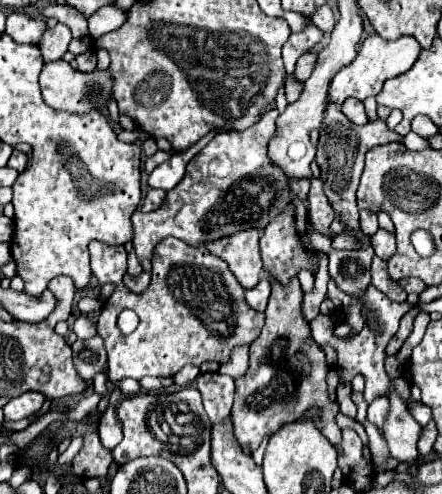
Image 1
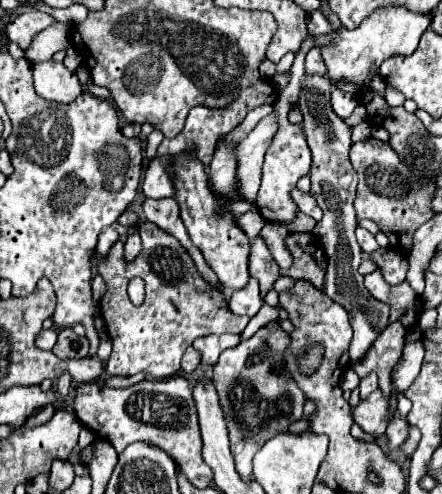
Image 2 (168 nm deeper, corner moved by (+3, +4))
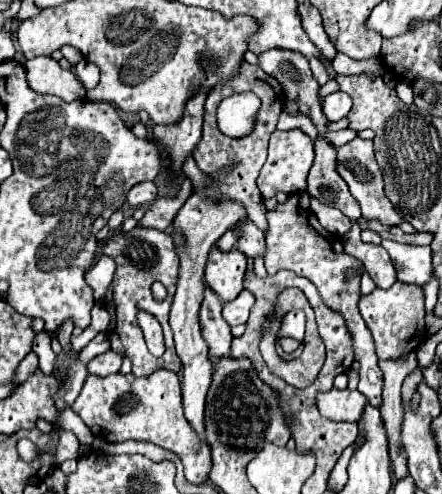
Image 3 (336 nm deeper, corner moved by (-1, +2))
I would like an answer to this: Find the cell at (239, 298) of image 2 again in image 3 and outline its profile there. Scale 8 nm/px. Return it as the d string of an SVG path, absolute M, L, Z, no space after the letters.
M240 292L240 296L232 302L226 302L224 308L222 308L222 316L224 320L230 324L230 326L238 326L238 324L244 324L248 320L248 314L250 314L250 308L252 308L254 300L252 300L252 294L250 292Z

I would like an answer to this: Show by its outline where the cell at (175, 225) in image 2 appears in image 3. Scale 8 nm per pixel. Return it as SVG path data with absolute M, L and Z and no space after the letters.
M206 288L204 304L200 308L200 324L202 324L204 338L210 346L208 354L214 360L230 358L230 342L232 342L230 326L224 324L220 308L222 308L220 300L216 300L216 296L212 296L212 292L208 292L208 288Z

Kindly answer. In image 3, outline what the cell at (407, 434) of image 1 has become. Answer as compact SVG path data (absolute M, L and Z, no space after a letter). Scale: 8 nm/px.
M328 390L316 394L318 412L328 420L338 422L356 422L364 410L366 398L358 390Z

